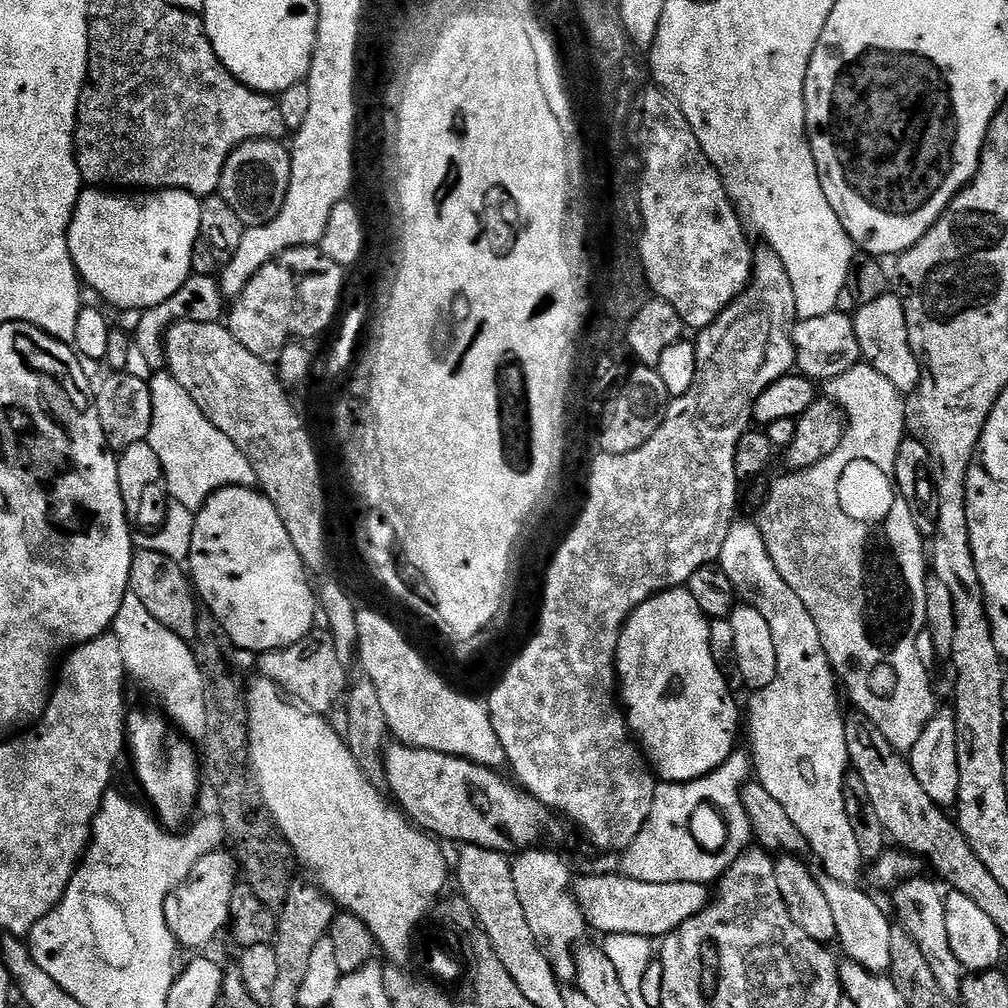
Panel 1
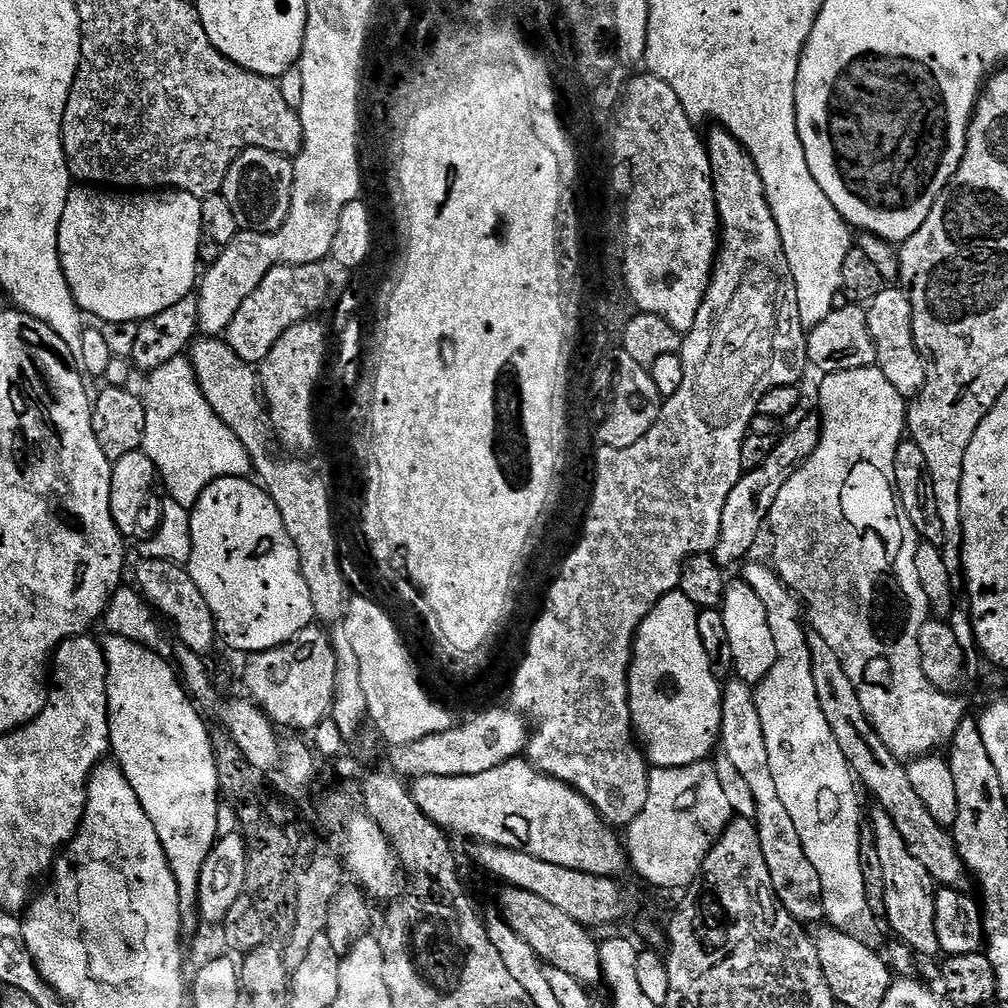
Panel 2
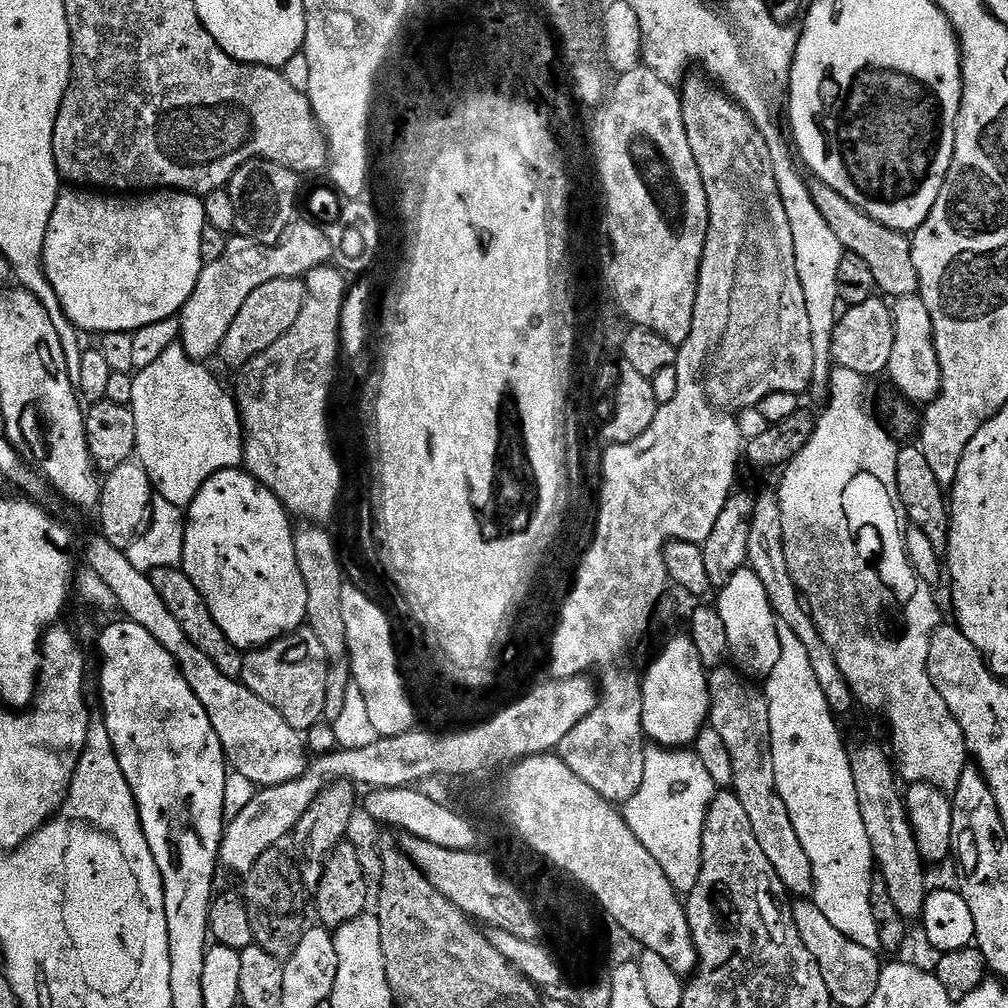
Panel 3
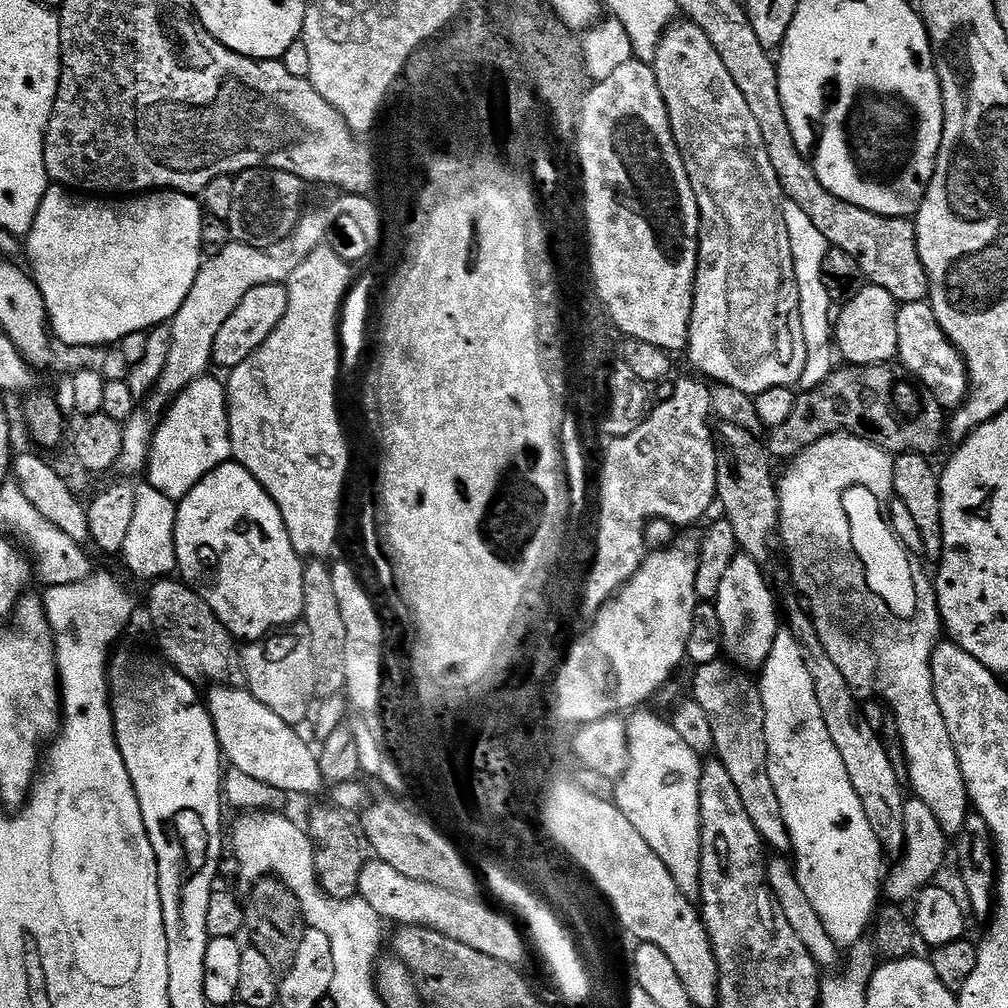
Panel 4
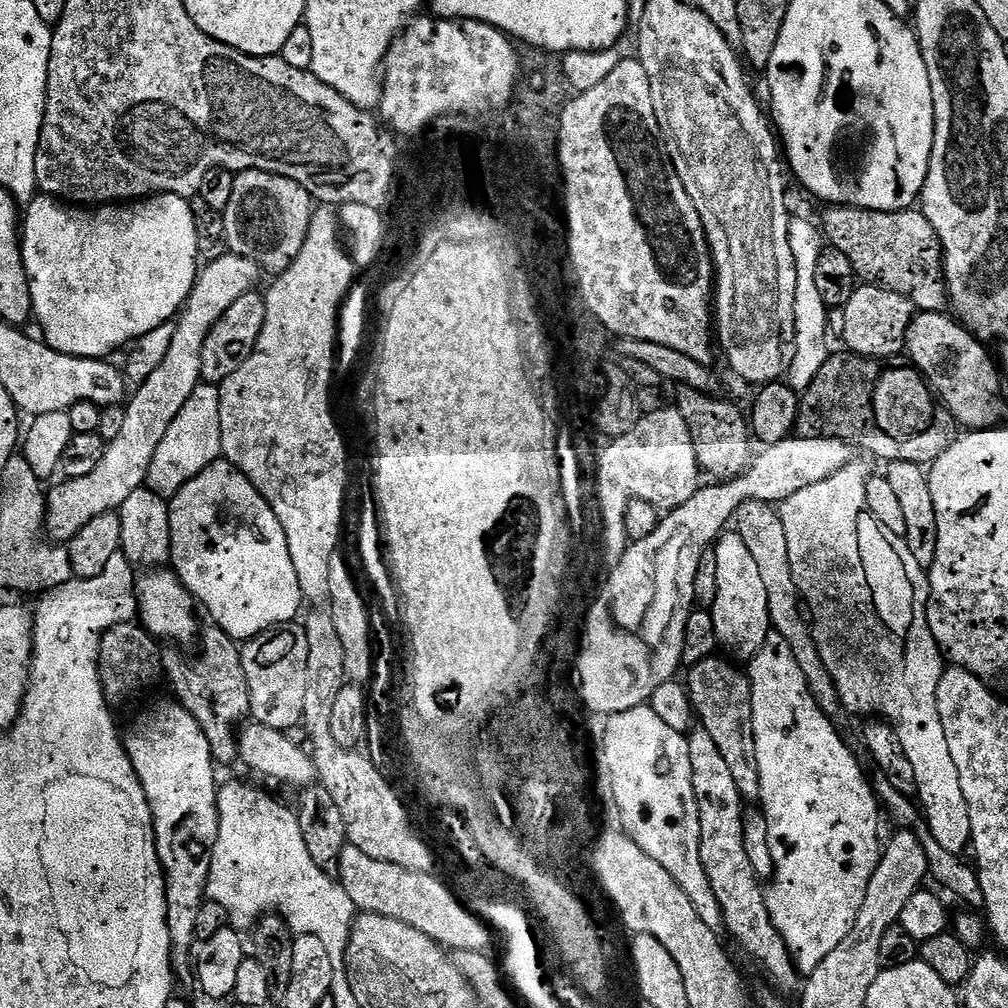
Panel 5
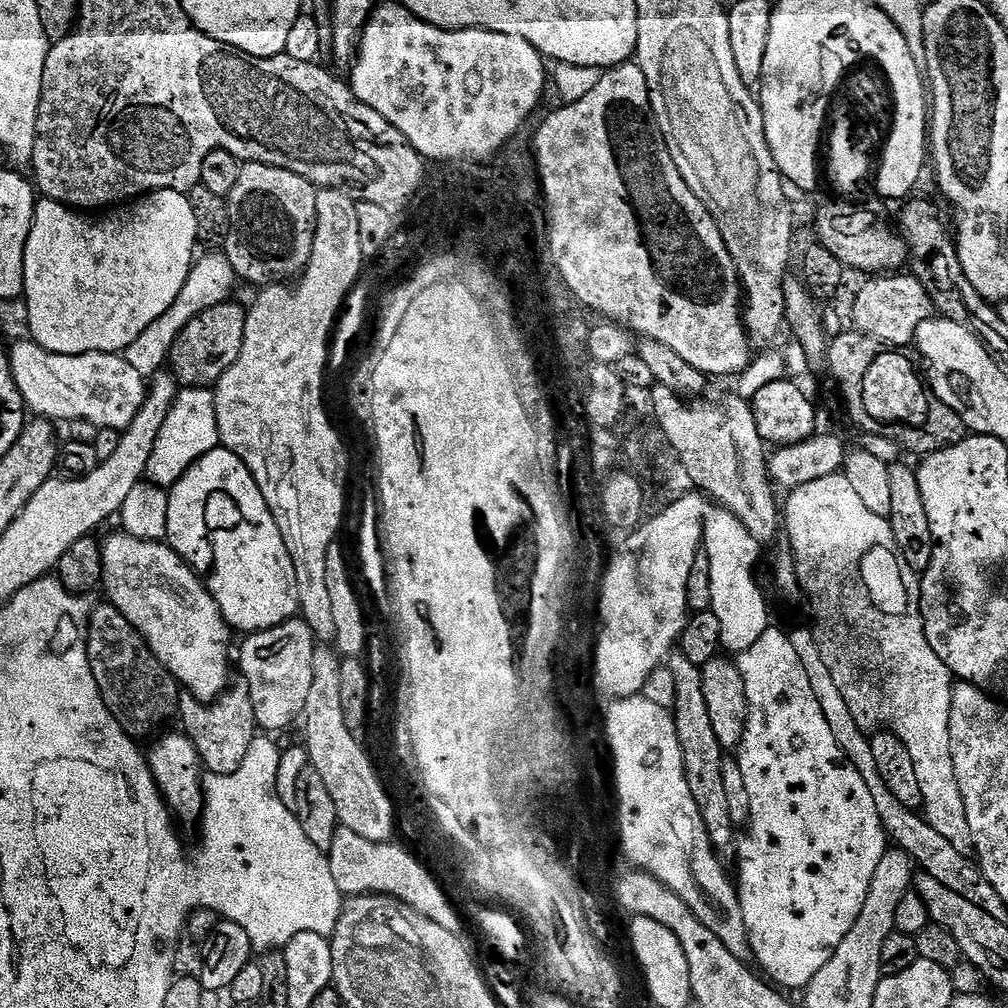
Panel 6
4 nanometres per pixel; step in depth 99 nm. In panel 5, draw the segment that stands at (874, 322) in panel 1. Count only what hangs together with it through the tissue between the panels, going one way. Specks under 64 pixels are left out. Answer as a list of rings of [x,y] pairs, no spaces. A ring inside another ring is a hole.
[[[920,312],[908,328],[906,352],[912,355],[911,363],[928,382],[939,403],[952,413],[957,425],[968,430],[997,427],[1004,416],[1004,404],[1000,401],[1002,372],[983,347],[987,348],[944,312]]]

